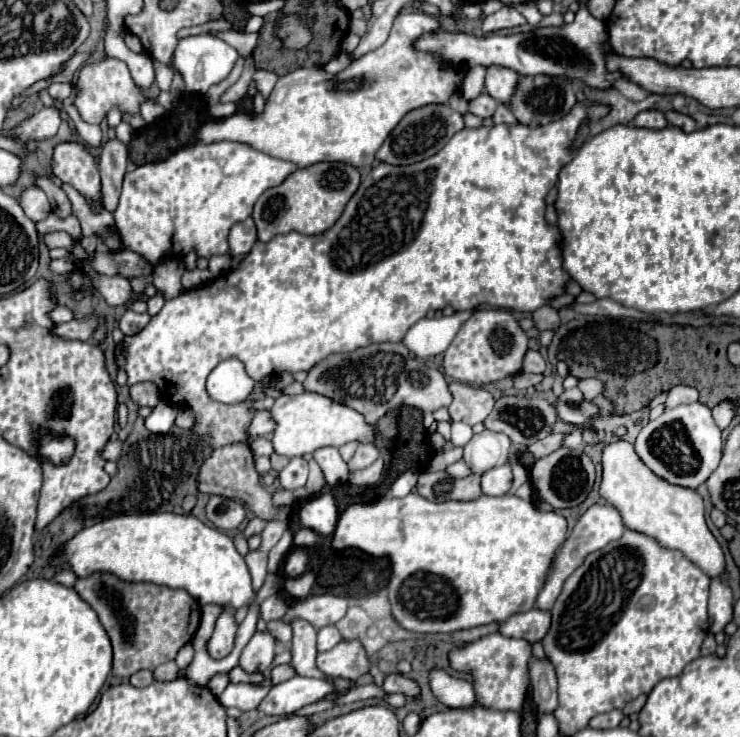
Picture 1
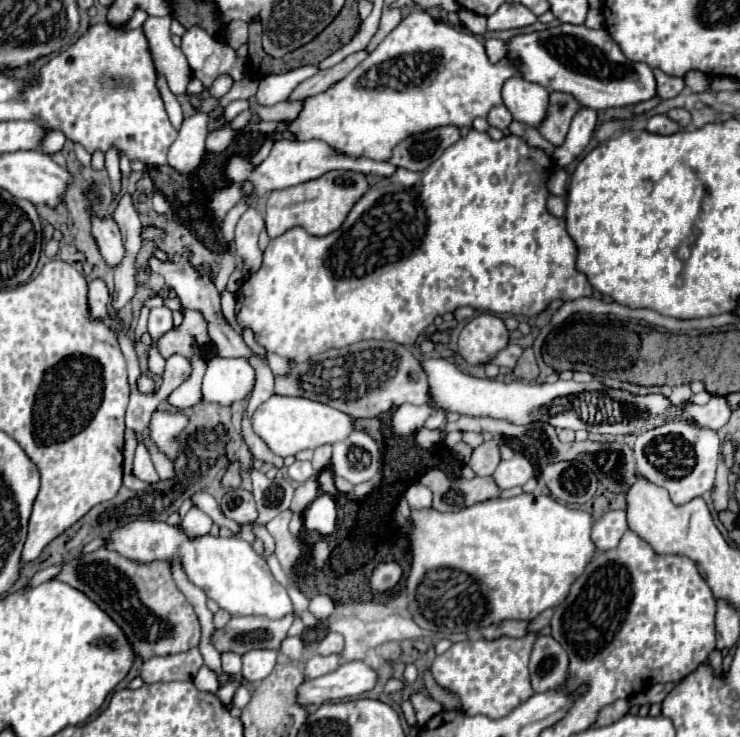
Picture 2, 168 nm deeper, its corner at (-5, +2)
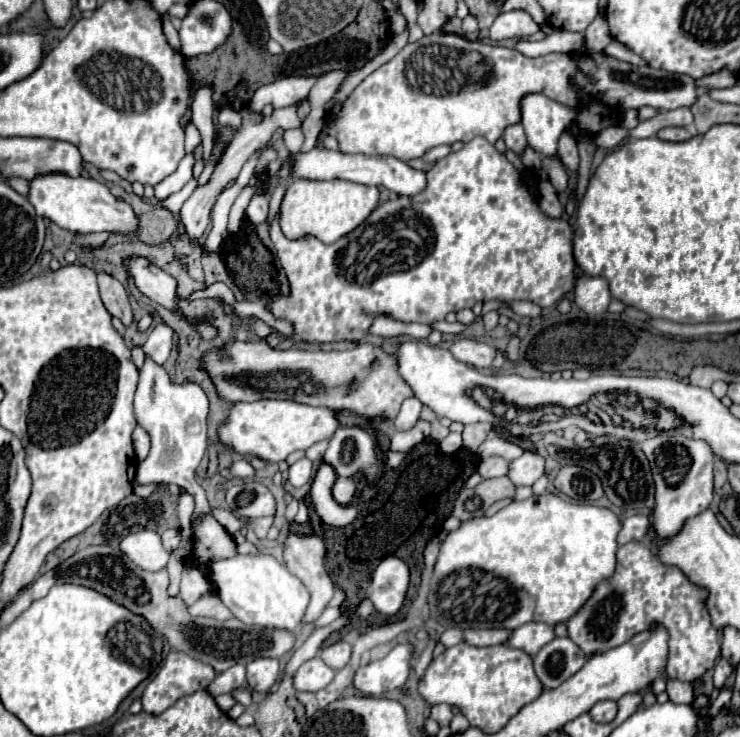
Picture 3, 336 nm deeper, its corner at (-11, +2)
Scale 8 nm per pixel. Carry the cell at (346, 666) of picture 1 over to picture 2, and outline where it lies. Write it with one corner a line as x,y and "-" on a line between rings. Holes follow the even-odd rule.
314,655
306,661
306,667
304,667
304,673
308,679
316,679
316,677
322,677
334,669
338,669
342,663
340,655

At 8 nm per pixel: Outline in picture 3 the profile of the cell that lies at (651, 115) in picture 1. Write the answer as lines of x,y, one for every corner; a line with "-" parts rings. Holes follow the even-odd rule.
666,127
664,131
658,131
658,133
656,133
656,137
658,137
658,139
662,139
662,141
678,143
678,141
686,141
686,139
690,139
692,135
690,135
684,127

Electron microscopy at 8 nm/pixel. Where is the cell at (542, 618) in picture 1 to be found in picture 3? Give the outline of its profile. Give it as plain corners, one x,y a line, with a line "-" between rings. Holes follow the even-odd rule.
466,629
464,641
476,647
490,647
490,645
504,643
508,639
508,633
510,631
504,631
504,629

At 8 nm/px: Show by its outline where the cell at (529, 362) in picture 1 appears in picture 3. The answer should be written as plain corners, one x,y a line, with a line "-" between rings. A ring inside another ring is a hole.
458,339
452,343
450,351
458,361
472,365
476,369
490,367
494,359
494,347
490,347
488,343
474,341
474,339

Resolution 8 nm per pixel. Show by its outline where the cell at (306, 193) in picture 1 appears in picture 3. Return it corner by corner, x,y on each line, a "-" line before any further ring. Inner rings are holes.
296,179
280,205
280,227
288,239
302,239
314,237
326,245
336,243
344,235
352,233
360,227
370,213
378,207
378,189
364,187
352,181
310,181
310,179

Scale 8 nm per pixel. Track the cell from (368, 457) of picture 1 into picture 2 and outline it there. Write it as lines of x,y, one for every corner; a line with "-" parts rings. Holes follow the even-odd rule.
354,431
346,441
334,443
332,469
352,485
372,479
382,467
382,453
376,441
364,431

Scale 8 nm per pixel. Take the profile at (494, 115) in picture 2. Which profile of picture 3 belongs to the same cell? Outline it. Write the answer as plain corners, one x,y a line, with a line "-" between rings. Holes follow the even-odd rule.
520,123
516,127
508,127
508,131
504,133
504,141
506,141
506,147
518,155
522,155
528,147
526,135
524,135
524,129

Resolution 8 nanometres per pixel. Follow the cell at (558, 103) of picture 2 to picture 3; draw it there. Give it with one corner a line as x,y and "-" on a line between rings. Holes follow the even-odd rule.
564,131
564,135
560,137
558,157
566,165
566,169
570,169
570,171
576,171
578,169
578,147
576,147
576,139
568,131

